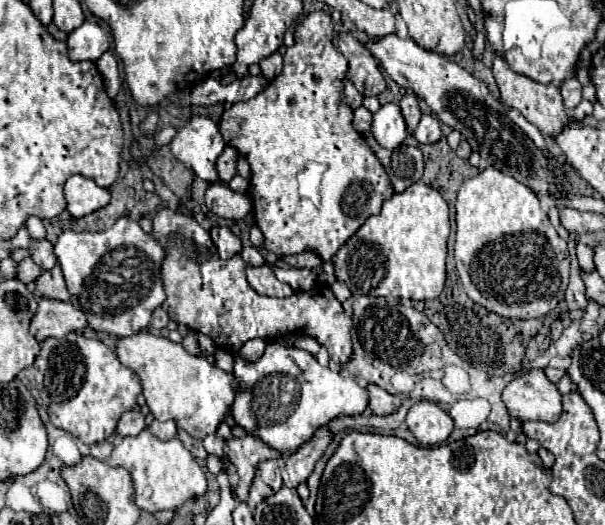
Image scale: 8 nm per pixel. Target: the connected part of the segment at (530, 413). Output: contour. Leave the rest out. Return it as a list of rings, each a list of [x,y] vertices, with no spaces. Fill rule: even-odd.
[[[541,368],[511,380],[503,390],[503,402],[517,420],[555,422],[561,414],[561,394]]]

